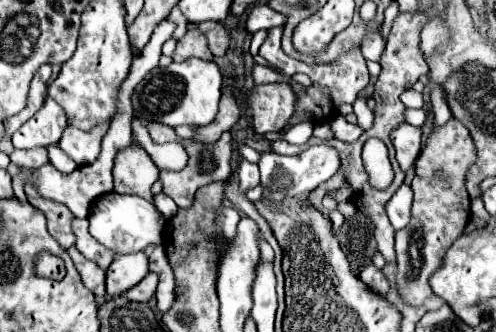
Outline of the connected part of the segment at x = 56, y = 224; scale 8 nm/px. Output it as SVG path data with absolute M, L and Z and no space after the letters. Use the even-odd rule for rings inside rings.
M26 190L26 194L28 194L28 202L32 202L32 206L46 216L48 232L56 238L56 242L62 248L74 246L74 234L70 228L72 214L68 210L64 210L64 206L60 206L58 202L48 202L48 200L40 198L36 194L36 190Z

